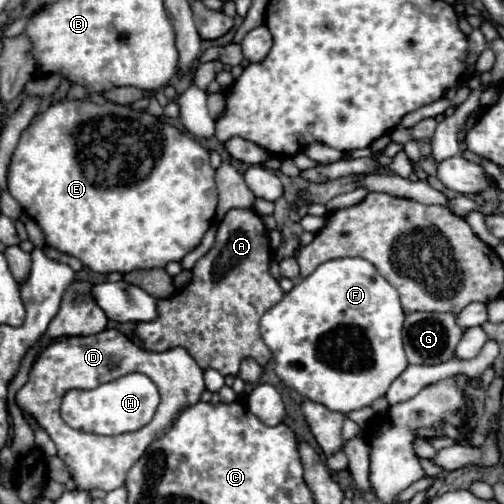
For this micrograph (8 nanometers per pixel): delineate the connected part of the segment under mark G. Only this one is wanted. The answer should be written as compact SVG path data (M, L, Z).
M412 312L404 322L404 350L410 364L442 364L454 358L454 350L464 336L452 312Z

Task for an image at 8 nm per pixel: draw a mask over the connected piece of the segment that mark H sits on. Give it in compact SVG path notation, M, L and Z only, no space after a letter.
M128 374L118 378L118 382L102 384L94 390L70 390L70 404L62 404L62 418L74 430L102 434L102 436L118 436L126 432L136 432L146 426L160 402L158 388L144 374Z

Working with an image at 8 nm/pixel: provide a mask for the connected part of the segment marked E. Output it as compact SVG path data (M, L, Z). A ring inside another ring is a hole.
M62 100L50 106L44 114L36 116L32 124L22 132L20 142L12 154L10 170L8 170L8 192L20 202L24 212L42 228L48 246L78 258L86 268L100 274L110 274L110 272L128 274L134 270L164 268L168 262L180 262L188 252L192 252L200 244L202 236L212 226L216 216L216 204L218 204L218 192L214 184L214 170L210 166L210 154L200 142L194 140L192 134L180 132L178 128L162 122L160 118L150 116L148 112L134 112L130 106L122 106L116 102L98 106L94 102L84 102L84 100Z

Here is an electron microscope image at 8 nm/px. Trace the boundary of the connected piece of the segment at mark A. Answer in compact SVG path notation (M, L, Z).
M232 208L218 226L216 242L206 256L202 256L192 268L192 282L176 292L172 298L158 302L158 322L140 322L136 326L138 338L144 342L146 350L164 352L176 346L182 346L190 352L190 356L198 362L202 370L218 370L222 376L236 376L240 370L240 362L246 358L254 358L260 366L272 358L272 352L264 344L260 336L258 322L274 304L278 304L284 296L280 284L268 270L270 264L270 240L268 230L262 224L260 216L252 210Z

